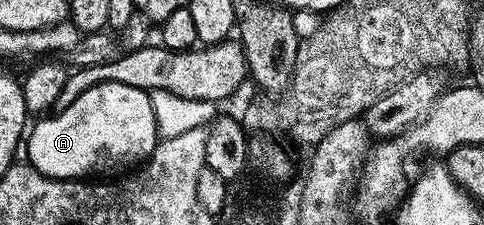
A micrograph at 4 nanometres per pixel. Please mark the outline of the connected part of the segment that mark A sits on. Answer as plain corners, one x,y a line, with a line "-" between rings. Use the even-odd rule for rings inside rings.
121,83
98,84
81,93
64,111
36,123
25,139
26,158
54,179
83,179
94,176
94,171
119,173
134,168
150,157
161,138
150,94

